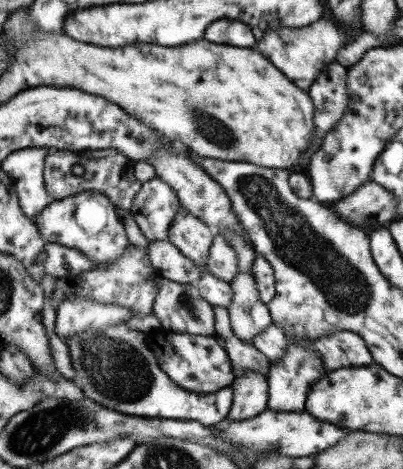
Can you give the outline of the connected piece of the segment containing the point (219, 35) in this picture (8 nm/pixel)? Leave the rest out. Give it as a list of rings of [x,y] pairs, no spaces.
[[[220,19],[212,22],[204,32],[205,40],[217,42],[217,44],[229,44],[239,48],[255,46],[256,40],[253,37],[250,26],[245,26],[239,21]]]

